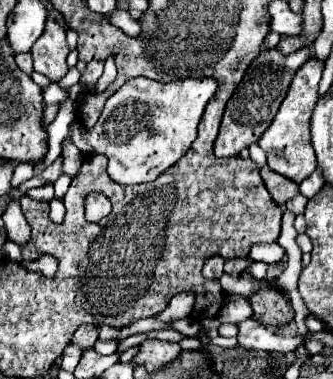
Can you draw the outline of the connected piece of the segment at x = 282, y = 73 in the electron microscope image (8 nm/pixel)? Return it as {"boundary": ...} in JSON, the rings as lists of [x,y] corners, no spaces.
{"boundary":[[[265,48],[261,50],[261,54],[255,58],[255,62],[251,62],[247,74],[243,76],[241,84],[237,86],[237,90],[233,92],[233,96],[229,98],[229,102],[225,106],[219,136],[217,136],[215,146],[213,146],[213,154],[217,158],[237,156],[243,148],[247,148],[249,144],[253,144],[261,138],[261,134],[273,122],[273,118],[279,110],[279,104],[283,102],[293,74],[299,70],[299,66],[309,56],[311,56],[309,48],[297,50],[295,54],[289,54],[287,58],[283,54],[279,54],[277,48],[275,50],[265,50]]]}

